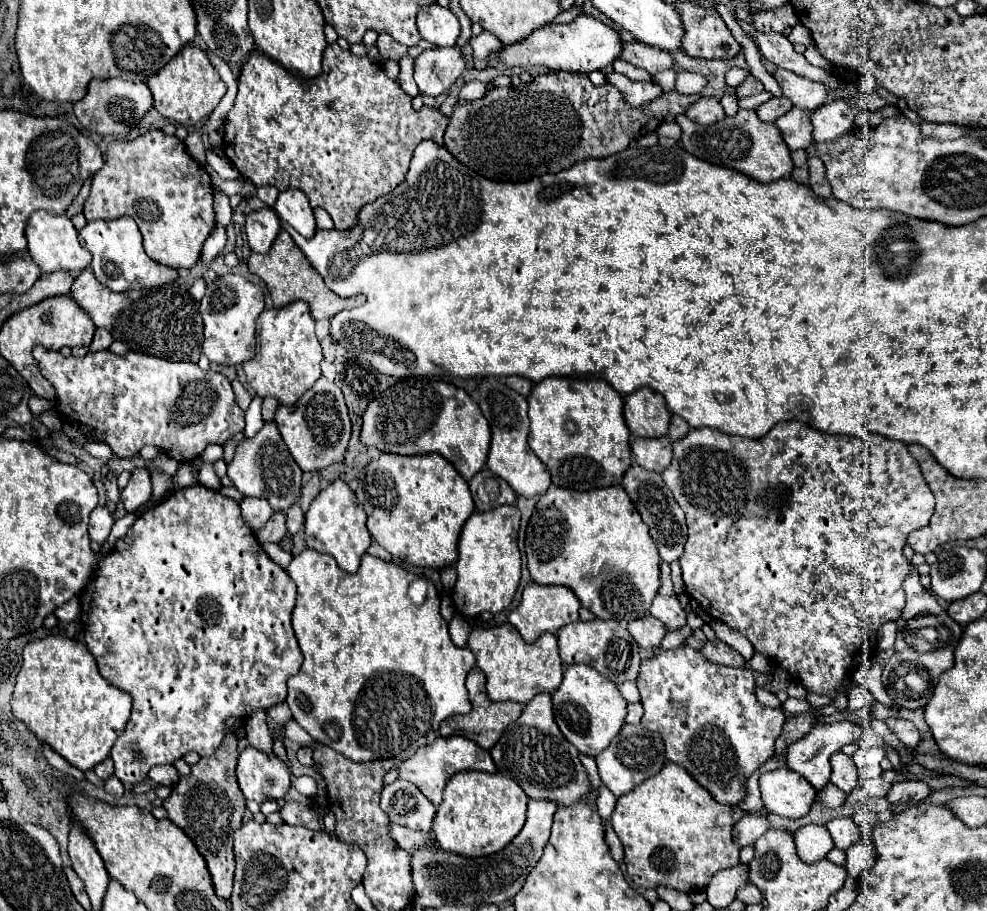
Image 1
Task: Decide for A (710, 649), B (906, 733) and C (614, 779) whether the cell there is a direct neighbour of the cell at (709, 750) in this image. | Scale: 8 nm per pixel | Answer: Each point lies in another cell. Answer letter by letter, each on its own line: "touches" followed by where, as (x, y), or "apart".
A: touches (718, 663)
B: apart
C: touches (658, 735)

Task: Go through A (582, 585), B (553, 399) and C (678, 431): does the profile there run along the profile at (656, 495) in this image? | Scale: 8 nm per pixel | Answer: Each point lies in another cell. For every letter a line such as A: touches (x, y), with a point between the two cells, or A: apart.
A: touches (642, 521)
B: touches (624, 473)
C: apart

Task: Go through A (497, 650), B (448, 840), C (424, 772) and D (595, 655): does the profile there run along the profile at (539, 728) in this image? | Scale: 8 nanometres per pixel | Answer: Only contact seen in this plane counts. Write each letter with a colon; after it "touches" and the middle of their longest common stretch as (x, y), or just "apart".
A: touches (537, 695)
B: touches (515, 782)
C: touches (493, 761)
D: apart

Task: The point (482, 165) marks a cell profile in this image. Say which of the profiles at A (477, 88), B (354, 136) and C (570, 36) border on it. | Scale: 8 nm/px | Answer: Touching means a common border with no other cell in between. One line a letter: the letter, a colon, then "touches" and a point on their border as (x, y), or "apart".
A: touches (475, 99)
B: touches (445, 131)
C: touches (568, 72)

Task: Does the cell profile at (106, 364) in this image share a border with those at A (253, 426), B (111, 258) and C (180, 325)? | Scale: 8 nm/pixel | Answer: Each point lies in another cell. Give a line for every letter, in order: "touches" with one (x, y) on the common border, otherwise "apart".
A: touches (244, 421)
B: apart
C: touches (161, 357)

